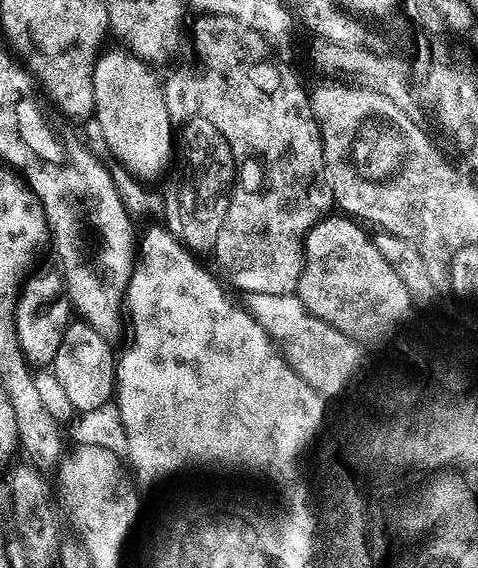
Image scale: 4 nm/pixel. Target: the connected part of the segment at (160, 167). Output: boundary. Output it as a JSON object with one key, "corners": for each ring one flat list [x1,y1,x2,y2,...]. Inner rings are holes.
{"corners":[[126,48,104,49,93,68,93,121,101,124,107,154,116,158,140,180,151,180,164,173,173,161,173,131,160,79,144,59]]}

